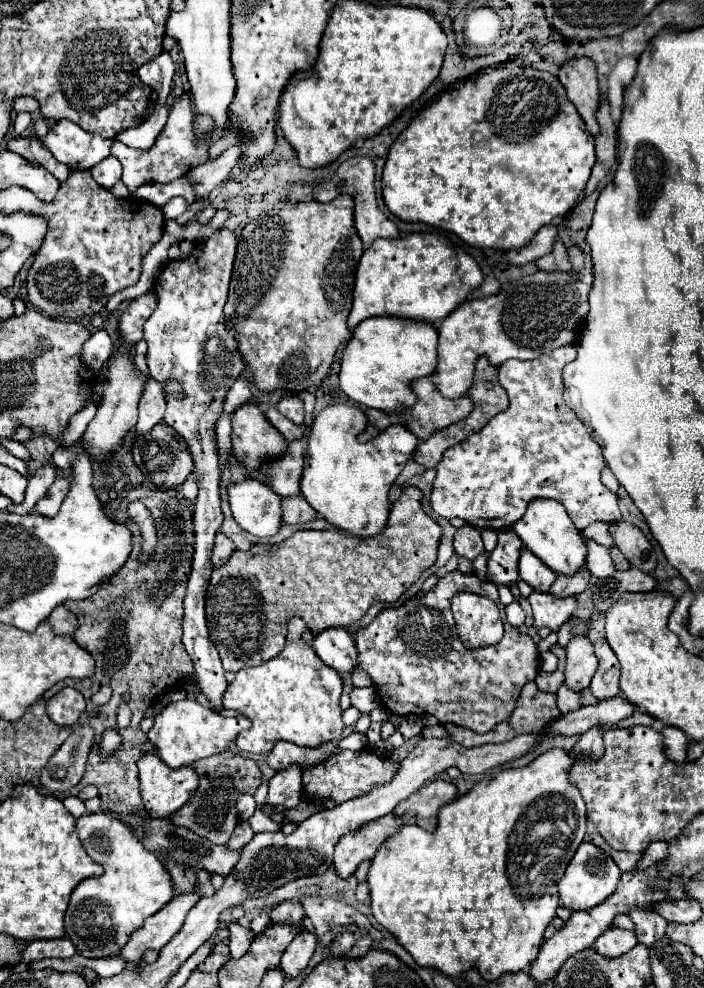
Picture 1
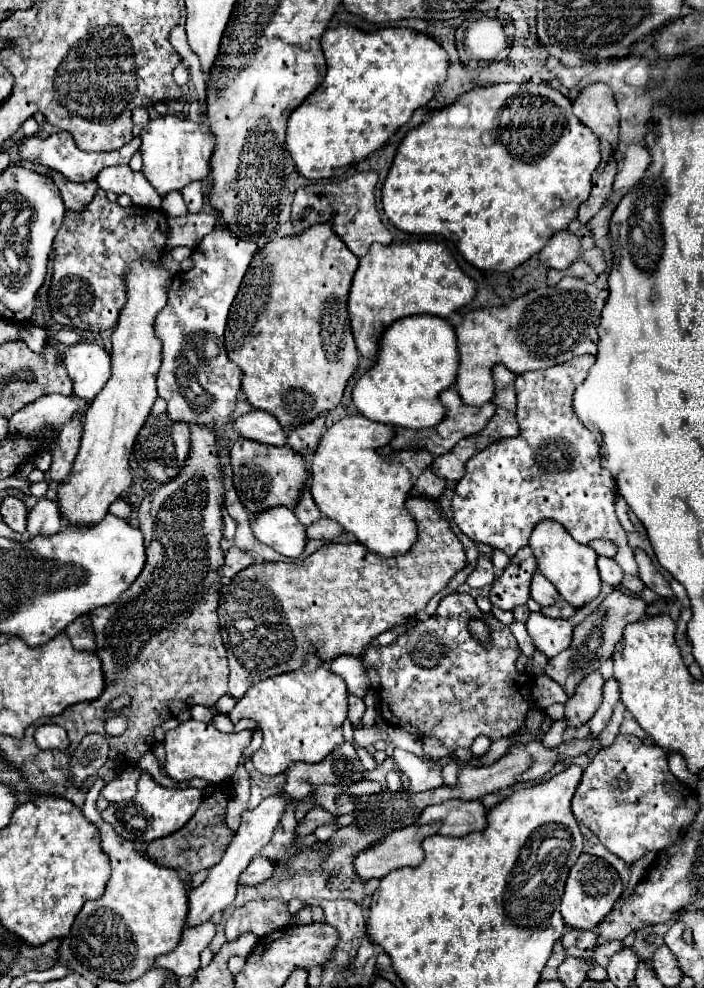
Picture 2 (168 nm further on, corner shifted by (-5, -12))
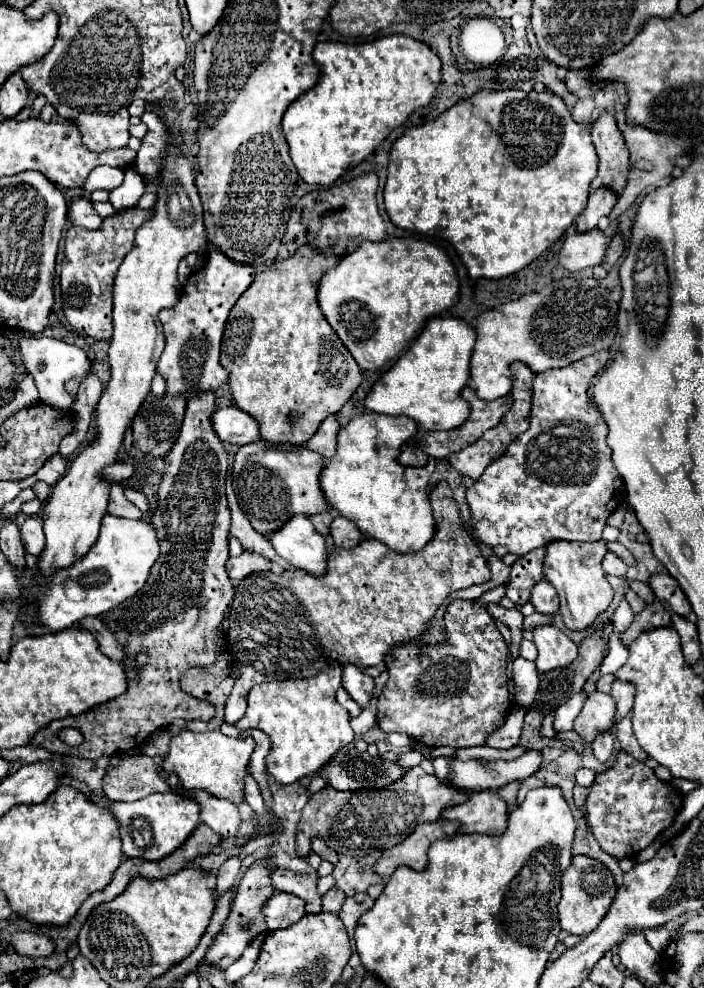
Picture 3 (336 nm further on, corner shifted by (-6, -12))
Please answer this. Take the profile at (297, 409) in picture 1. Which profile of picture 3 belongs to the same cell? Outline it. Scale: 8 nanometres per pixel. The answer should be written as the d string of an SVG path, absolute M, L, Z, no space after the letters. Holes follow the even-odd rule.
M328 416L320 428L316 430L316 434L306 442L306 448L312 452L322 454L324 458L330 458L336 450L336 432L338 432L338 422L334 416Z

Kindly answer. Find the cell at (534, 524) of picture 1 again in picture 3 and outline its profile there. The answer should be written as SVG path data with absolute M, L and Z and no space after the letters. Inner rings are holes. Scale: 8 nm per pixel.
M606 526L603 538L598 542L564 542L564 540L548 542L544 558L544 578L556 588L560 596L560 616L564 618L568 628L572 630L588 628L596 620L596 616L604 612L612 602L614 590L610 588L600 564L604 554L608 552L604 548L606 540L616 540L619 535L618 528Z

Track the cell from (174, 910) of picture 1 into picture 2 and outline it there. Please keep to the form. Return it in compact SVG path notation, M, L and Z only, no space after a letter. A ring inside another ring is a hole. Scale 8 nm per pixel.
M269 796L257 808L243 812L241 826L235 832L235 836L233 836L227 852L223 854L221 862L215 864L209 870L207 880L199 888L189 890L189 918L187 918L187 926L199 926L201 922L209 920L215 912L221 912L223 908L227 908L235 900L235 890L237 890L239 874L247 868L251 858L271 840L273 830L279 824L283 812L285 812L285 800L279 798L279 796Z

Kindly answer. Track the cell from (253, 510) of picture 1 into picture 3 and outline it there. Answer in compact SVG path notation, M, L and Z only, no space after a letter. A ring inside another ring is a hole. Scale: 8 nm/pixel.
M294 514L282 528L268 534L278 556L288 560L294 568L324 574L326 542L324 536L312 528L312 522L304 514Z

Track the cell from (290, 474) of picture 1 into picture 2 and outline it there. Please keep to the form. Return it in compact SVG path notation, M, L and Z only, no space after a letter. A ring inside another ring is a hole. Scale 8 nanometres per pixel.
M303 490L301 500L299 500L299 504L295 506L295 514L297 514L299 522L305 524L305 526L311 526L315 520L321 518L321 512L319 512L317 504L313 502L313 496L311 496L309 490Z

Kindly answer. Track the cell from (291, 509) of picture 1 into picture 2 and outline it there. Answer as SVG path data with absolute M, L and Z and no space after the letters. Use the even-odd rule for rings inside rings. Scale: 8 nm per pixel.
M319 518L317 522L313 522L309 528L307 528L307 536L309 538L319 538L319 540L325 540L325 542L331 542L335 538L339 538L345 530L331 518Z

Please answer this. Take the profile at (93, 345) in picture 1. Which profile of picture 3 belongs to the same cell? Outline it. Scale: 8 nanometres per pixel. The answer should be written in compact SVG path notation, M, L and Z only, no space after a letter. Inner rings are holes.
M52 338L24 340L20 344L20 352L22 352L22 364L26 366L26 372L34 376L36 388L40 392L40 400L52 408L60 408L60 410L70 408L70 394L64 390L66 380L76 378L76 376L94 374L94 362L88 356L88 352L78 346L66 344L62 340L52 340Z

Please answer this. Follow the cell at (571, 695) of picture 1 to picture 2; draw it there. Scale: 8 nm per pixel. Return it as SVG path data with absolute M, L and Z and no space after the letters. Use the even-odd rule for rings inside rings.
M557 720L551 728L549 728L549 732L547 732L547 736L543 736L543 744L545 744L545 748L555 748L555 746L559 746L561 744L561 738L563 738L563 732L565 732L565 720Z

